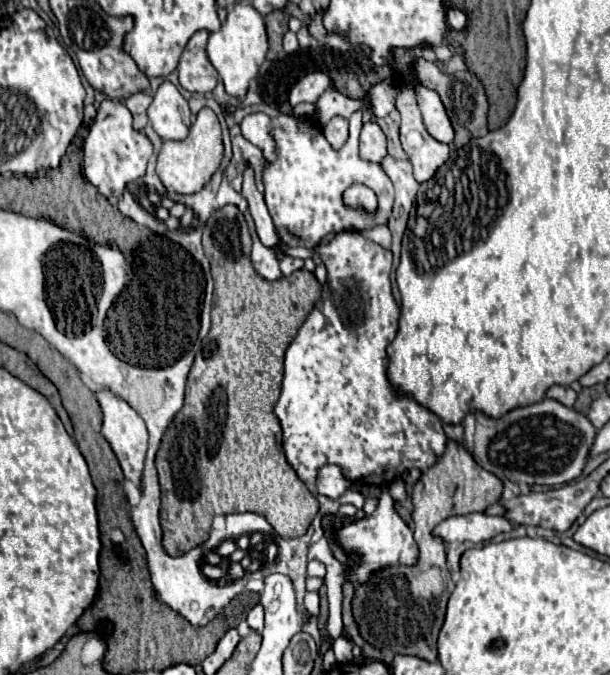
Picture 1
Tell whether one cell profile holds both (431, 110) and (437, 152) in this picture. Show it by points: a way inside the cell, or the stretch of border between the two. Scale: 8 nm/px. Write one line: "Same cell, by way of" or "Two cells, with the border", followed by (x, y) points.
Two cells, with the border (415, 89), (418, 107), (420, 108), (428, 133), (436, 141), (451, 146)

